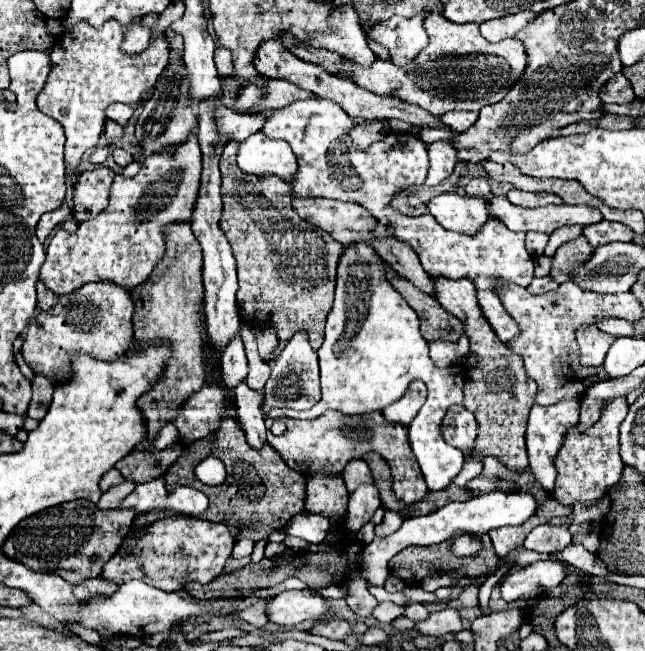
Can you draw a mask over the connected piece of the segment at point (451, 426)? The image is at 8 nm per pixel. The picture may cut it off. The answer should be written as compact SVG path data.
M452 405L446 411L442 437L448 445L452 445L460 451L474 449L476 433L478 433L478 423L476 423L474 415L464 405Z

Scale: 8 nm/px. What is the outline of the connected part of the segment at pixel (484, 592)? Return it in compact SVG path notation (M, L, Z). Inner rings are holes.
M508 563L508 565L504 565L504 567L500 567L496 575L489 576L487 580L481 585L478 595L481 608L488 606L493 587L501 581L502 577L505 576L507 572L509 572L511 567L512 565L510 565L510 563Z

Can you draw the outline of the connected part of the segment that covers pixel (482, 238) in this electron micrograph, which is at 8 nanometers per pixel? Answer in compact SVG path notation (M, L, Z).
M296 101L278 111L264 111L264 115L268 115L268 121L262 131L272 139L288 141L298 157L298 171L290 181L294 197L328 197L362 205L376 219L376 227L372 231L374 239L392 235L410 245L432 279L470 279L476 285L476 297L483 314L498 339L508 343L518 337L519 328L497 295L495 282L528 287L534 279L534 259L524 249L524 233L514 233L500 221L490 219L476 237L468 237L464 233L446 231L432 215L408 217L390 207L396 193L410 185L422 185L428 175L428 151L416 135L390 133L384 141L372 145L372 149L360 153L358 149L352 149L352 143L348 141L348 129L354 125L354 119L334 101Z

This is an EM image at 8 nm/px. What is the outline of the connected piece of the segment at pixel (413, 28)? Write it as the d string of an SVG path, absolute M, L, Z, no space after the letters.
M422 11L412 19L392 17L372 29L366 29L366 33L390 51L394 65L404 67L428 45L428 35L422 27L426 15L428 13Z

